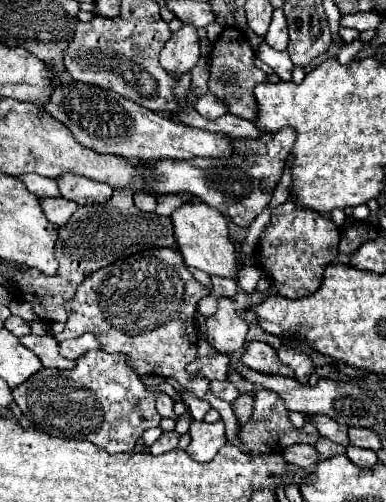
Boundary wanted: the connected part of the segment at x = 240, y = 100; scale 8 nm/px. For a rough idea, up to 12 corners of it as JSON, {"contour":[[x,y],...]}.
{"contour":[[225,27],[213,43],[209,91],[227,113],[255,121],[253,65],[241,31]]}

